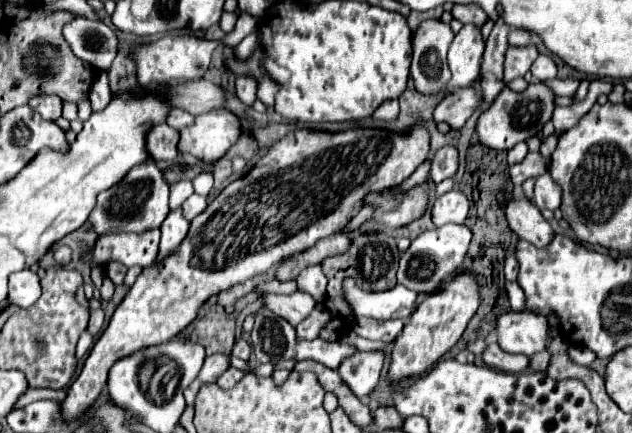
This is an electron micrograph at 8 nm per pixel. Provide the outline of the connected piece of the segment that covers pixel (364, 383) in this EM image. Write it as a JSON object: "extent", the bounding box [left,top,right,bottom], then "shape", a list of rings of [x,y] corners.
{"extent":[338,350,384,398],"shape":[[[382,350],[358,352],[346,358],[342,366],[338,366],[338,374],[358,398],[366,398],[378,384],[382,364],[384,364]]]}

